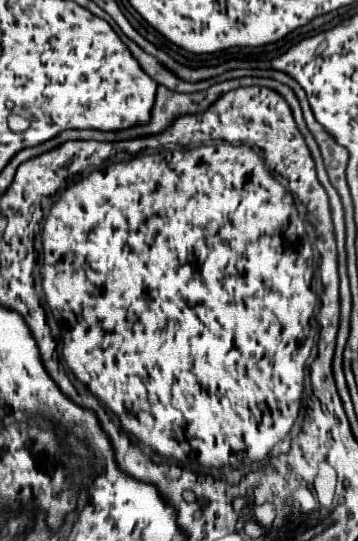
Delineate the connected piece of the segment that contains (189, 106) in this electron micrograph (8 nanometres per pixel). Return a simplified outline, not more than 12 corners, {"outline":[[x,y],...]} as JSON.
{"outline":[[233,78],[199,92],[175,92],[159,84],[151,118],[125,134],[165,130],[177,116],[203,112],[239,86],[273,88],[273,78]]}

